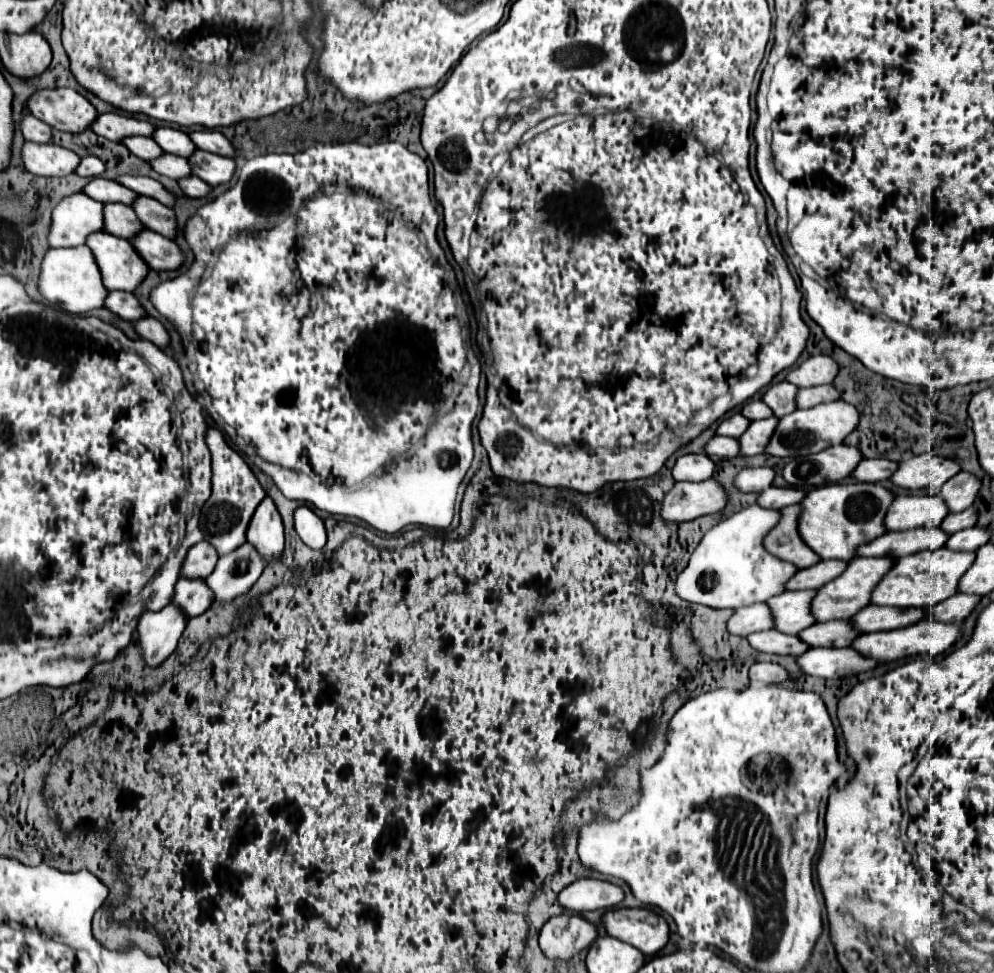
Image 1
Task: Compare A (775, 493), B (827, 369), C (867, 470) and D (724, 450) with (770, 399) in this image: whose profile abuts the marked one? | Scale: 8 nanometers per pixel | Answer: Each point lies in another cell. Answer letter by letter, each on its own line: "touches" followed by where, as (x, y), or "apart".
A: apart
B: touches (792, 383)
C: apart
D: apart

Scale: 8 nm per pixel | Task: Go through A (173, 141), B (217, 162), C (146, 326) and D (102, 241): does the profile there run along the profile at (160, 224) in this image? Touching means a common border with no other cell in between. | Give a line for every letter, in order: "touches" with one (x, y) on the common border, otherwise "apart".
A: apart
B: apart
C: apart
D: apart

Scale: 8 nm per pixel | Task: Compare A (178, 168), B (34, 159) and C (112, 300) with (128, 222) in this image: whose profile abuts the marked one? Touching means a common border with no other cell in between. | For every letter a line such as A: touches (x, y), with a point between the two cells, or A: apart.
A: apart
B: apart
C: apart

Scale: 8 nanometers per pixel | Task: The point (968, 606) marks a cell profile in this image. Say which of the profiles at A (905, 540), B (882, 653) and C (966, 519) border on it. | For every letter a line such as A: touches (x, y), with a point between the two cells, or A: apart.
A: apart
B: touches (944, 622)
C: apart

